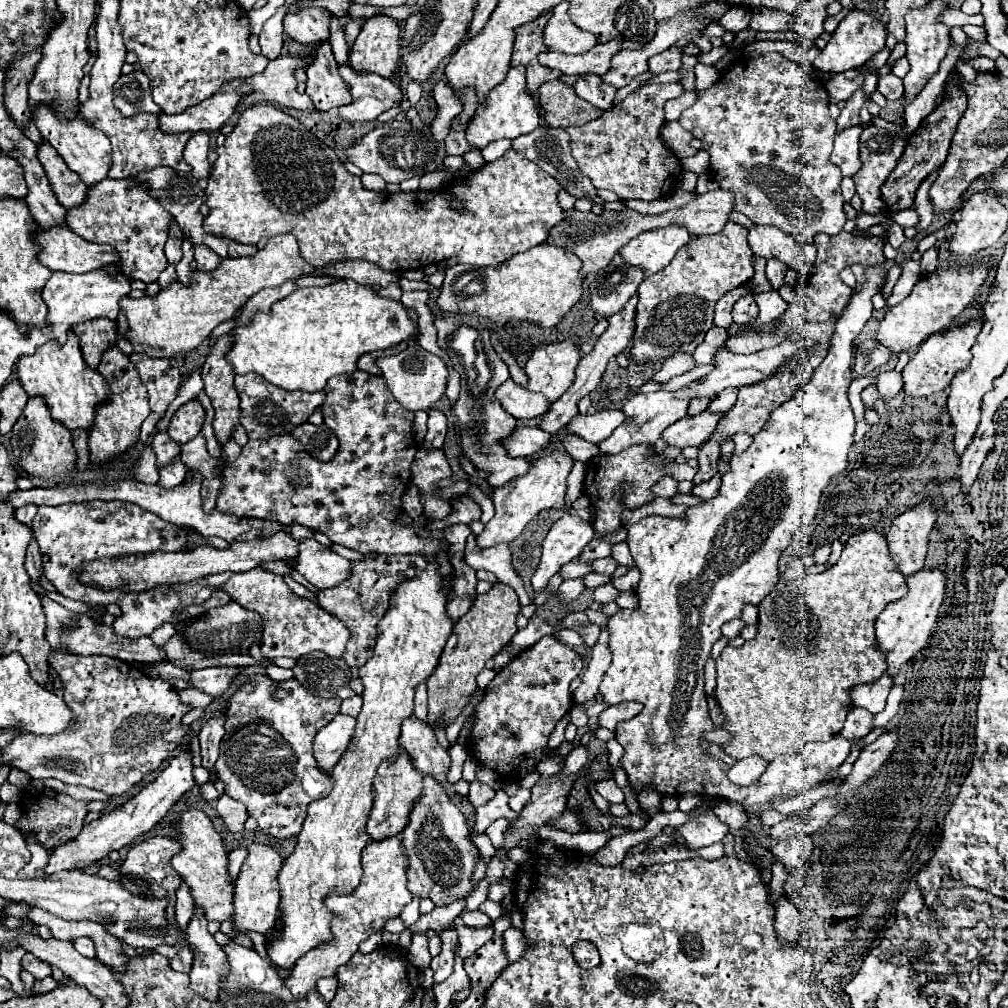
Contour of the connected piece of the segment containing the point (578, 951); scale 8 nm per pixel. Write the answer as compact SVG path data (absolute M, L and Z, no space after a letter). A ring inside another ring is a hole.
M579 941L573 947L573 957L575 961L583 967L583 969L591 969L595 965L599 965L599 951L591 941Z

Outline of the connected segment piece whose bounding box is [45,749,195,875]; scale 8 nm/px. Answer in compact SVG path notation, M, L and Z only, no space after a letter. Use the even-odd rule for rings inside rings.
M191 749L181 751L179 755L171 757L167 761L167 767L155 777L155 781L147 783L135 797L131 797L127 803L103 813L99 819L95 819L89 827L85 827L75 841L69 841L67 845L59 845L55 847L55 851L49 857L49 863L45 867L45 873L51 875L55 871L63 871L63 869L85 869L87 865L95 865L101 859L107 857L107 853L111 849L121 849L129 843L133 843L135 837L145 835L147 831L151 831L165 815L167 811L179 801L179 797L189 791L195 781L193 781L193 763L191 763L193 755Z

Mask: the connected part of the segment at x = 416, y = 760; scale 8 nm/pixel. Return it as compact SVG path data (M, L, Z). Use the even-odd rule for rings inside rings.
M411 715L411 719L407 719L407 723L403 723L399 745L403 749L407 749L413 765L423 775L433 775L439 783L445 783L445 775L449 771L451 759L447 755L447 749L443 749L437 743L435 733L427 723L423 723L421 719L415 719L415 715Z

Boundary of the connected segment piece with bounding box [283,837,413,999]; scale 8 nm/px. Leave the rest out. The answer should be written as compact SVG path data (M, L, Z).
M397 837L371 841L363 849L363 877L359 887L351 895L327 895L327 909L333 911L331 935L333 939L321 943L317 949L311 949L307 955L299 957L289 977L283 979L285 987L293 993L295 999L305 999L309 991L315 991L315 983L321 977L335 977L337 967L347 965L347 961L357 953L357 945L371 937L371 933L381 931L383 923L391 917L397 917L403 905L407 905L413 895L407 889L407 857L401 851L401 841Z

